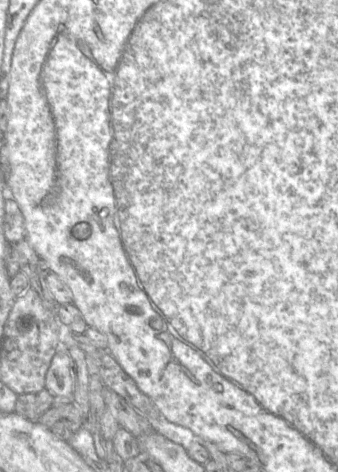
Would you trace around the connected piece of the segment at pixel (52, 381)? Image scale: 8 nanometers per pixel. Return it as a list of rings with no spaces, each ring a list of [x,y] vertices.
[[[59,349],[51,360],[45,376],[45,389],[55,398],[55,403],[67,403],[73,392],[71,358],[67,350]]]

